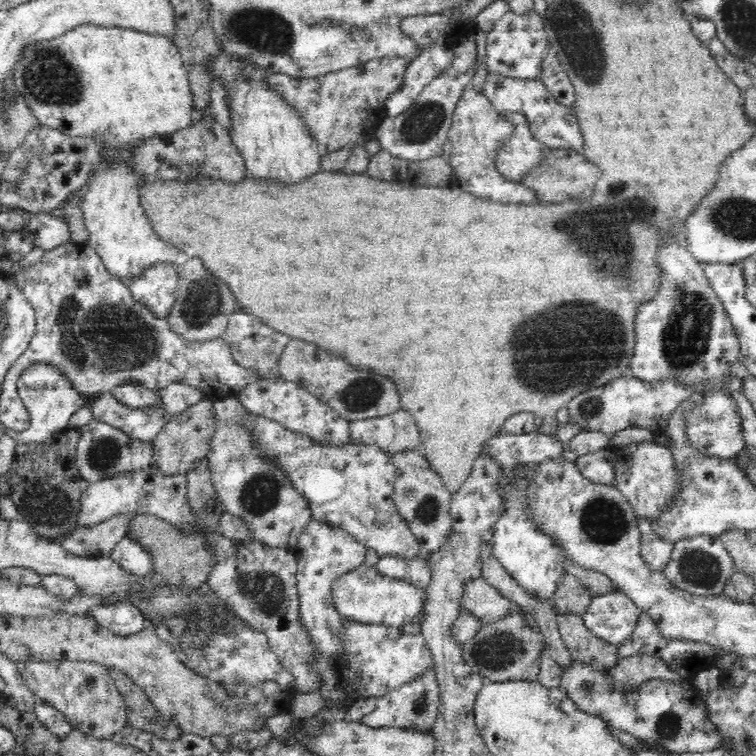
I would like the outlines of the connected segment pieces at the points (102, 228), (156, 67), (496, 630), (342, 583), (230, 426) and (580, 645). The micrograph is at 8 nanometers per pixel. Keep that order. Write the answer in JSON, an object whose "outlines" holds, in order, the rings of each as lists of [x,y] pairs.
{"outlines":[[[[128,167],[102,169],[90,180],[88,194],[80,202],[82,222],[89,236],[86,244],[100,255],[106,271],[125,285],[140,280],[155,264],[174,263],[180,254],[175,246],[154,234],[140,206],[135,186],[138,178]]],[[[87,21],[60,36],[27,41],[19,49],[12,72],[17,90],[22,90],[42,125],[70,136],[91,134],[94,130],[106,131],[109,135],[107,146],[126,146],[142,138],[162,136],[186,128],[193,120],[190,73],[175,41],[164,35]]],[[[514,603],[504,616],[485,624],[463,647],[466,662],[485,680],[538,680],[540,656],[546,650],[546,636],[538,628],[530,626],[520,606]]],[[[358,565],[332,583],[332,602],[340,614],[366,624],[399,627],[423,620],[429,584],[417,584],[406,577],[388,576],[377,565]]],[[[234,395],[224,400],[213,401],[213,406],[216,428],[208,455],[214,486],[224,501],[227,512],[244,517],[255,538],[265,545],[294,550],[305,526],[313,519],[313,509],[310,508],[309,500],[298,492],[293,477],[289,475],[285,465],[281,464],[277,452],[261,444],[260,432],[257,432],[258,414],[250,413],[240,401],[234,399]]],[[[559,614],[559,633],[575,662],[594,665],[605,671],[618,664],[620,647],[596,636],[588,628],[585,617],[578,614]]]]}

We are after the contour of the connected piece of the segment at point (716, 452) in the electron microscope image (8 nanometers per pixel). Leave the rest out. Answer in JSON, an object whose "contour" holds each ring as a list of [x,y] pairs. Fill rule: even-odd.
{"contour":[[[706,393],[702,408],[690,415],[689,435],[693,437],[698,447],[705,449],[705,452],[713,453],[714,456],[735,458],[736,454],[747,446],[744,419],[742,419],[737,400],[724,393]]]}

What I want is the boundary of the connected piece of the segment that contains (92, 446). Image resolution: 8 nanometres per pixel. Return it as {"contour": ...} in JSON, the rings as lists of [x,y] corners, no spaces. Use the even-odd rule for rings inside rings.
{"contour":[[[94,419],[88,426],[78,429],[82,435],[77,448],[77,467],[91,482],[102,480],[103,477],[112,476],[116,472],[127,469],[146,468],[150,465],[155,453],[152,440],[140,440],[128,436],[123,430],[106,422]]]}

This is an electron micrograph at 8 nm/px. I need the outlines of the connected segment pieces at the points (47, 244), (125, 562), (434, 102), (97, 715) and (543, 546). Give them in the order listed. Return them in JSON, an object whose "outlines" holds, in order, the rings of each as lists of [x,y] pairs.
{"outlines":[[[[55,211],[29,214],[25,226],[33,233],[35,244],[46,250],[71,240],[69,222]]],[[[130,534],[118,541],[110,558],[120,565],[120,568],[126,573],[153,572],[154,554],[137,537]]],[[[470,32],[455,41],[454,58],[439,72],[438,77],[428,82],[420,96],[406,111],[396,118],[386,117],[378,126],[376,137],[381,148],[389,150],[394,156],[410,161],[420,161],[442,154],[446,139],[453,123],[453,114],[462,95],[472,88],[472,81],[478,68],[478,46],[476,38]]],[[[64,659],[26,661],[19,665],[19,671],[38,699],[49,700],[66,715],[72,726],[81,728],[90,736],[110,739],[128,724],[126,701],[106,665]]],[[[530,463],[516,465],[506,473],[502,488],[503,512],[494,527],[493,556],[505,570],[530,593],[540,599],[552,600],[558,583],[568,574],[567,568],[573,558],[564,544],[552,532],[546,532],[537,524],[537,515],[532,511],[536,502],[537,476],[541,475],[541,465]]]]}

